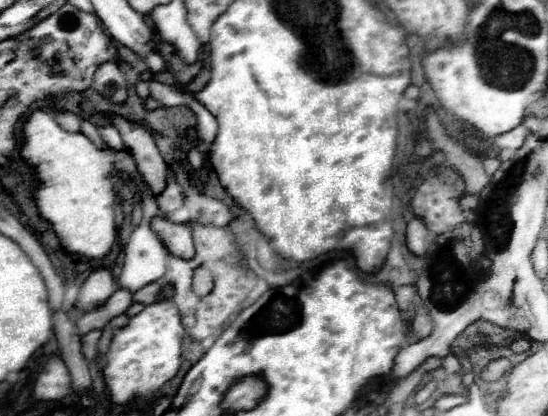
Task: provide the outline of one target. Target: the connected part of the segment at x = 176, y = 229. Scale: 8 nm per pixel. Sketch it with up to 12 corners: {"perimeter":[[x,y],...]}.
{"perimeter":[[154,217],[152,231],[182,259],[194,257],[192,229]]}

